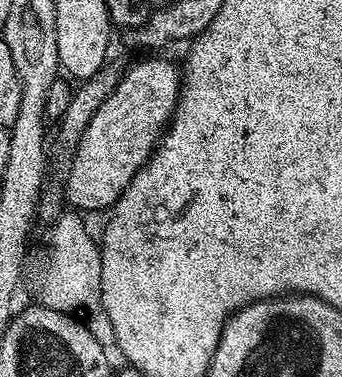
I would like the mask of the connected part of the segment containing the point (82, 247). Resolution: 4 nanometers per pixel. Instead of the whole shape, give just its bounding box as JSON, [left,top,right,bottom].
[37,213,115,348]

